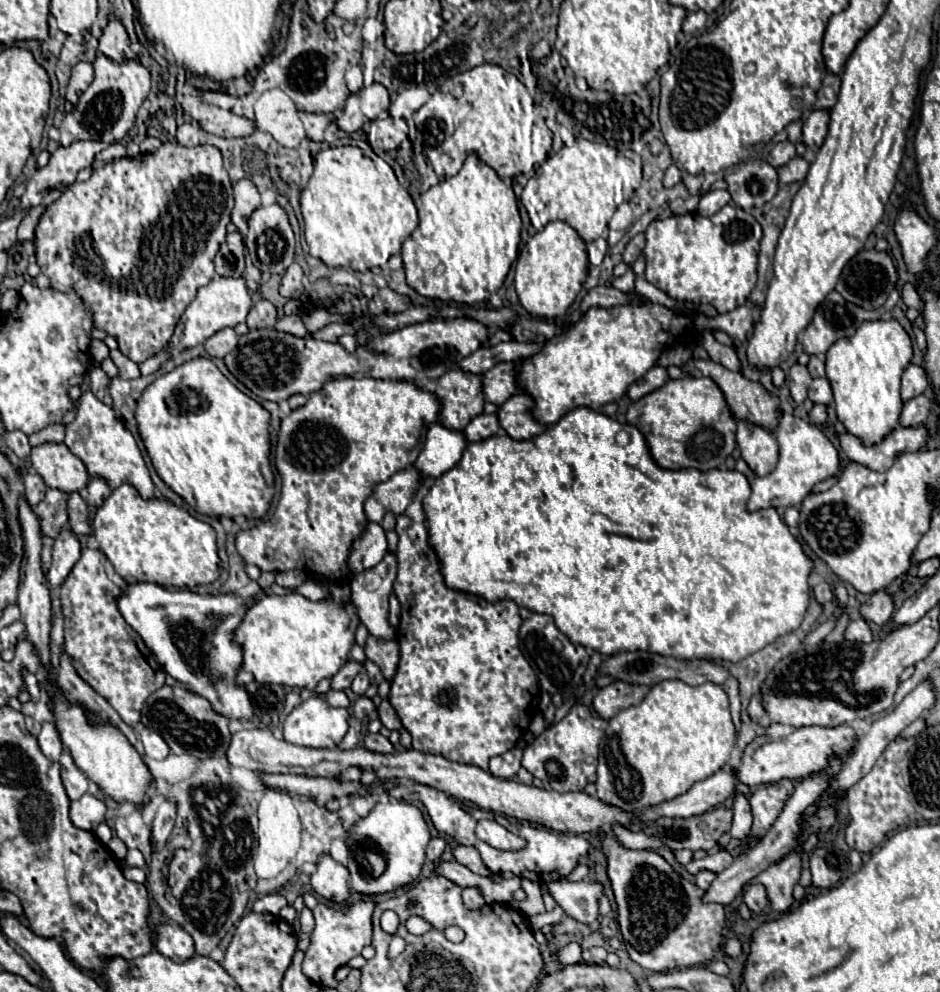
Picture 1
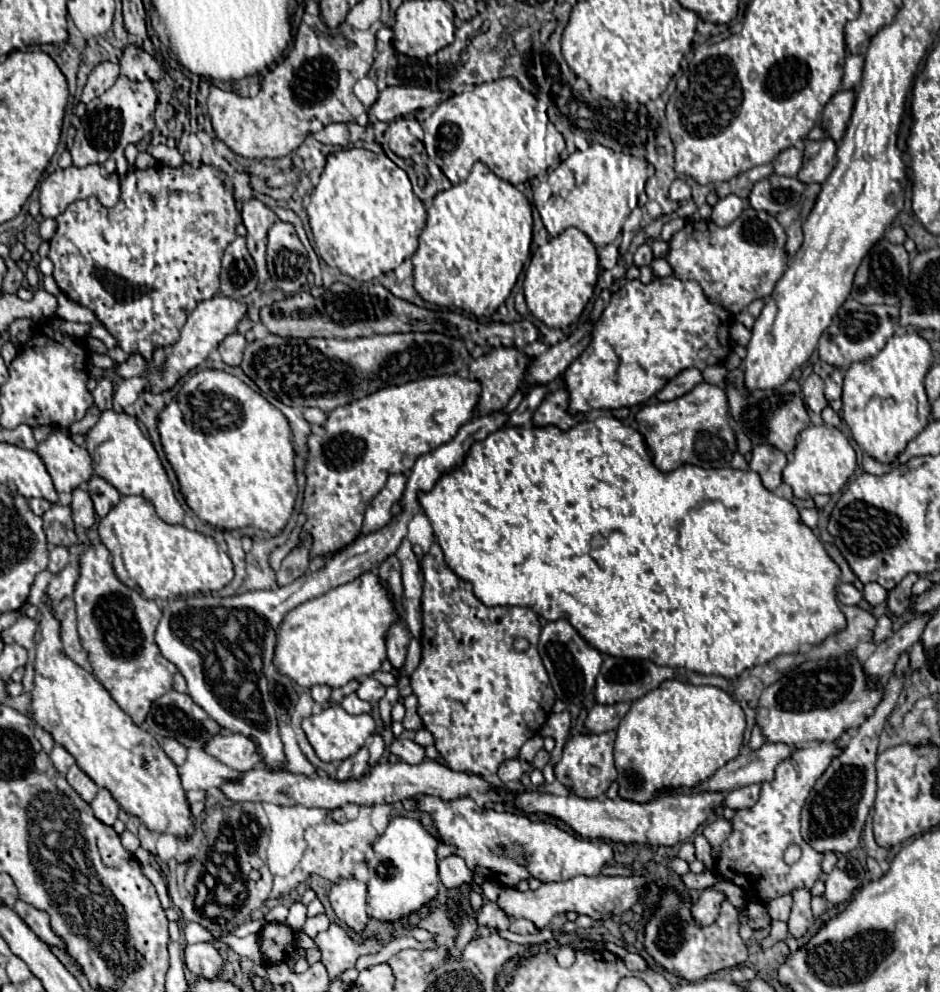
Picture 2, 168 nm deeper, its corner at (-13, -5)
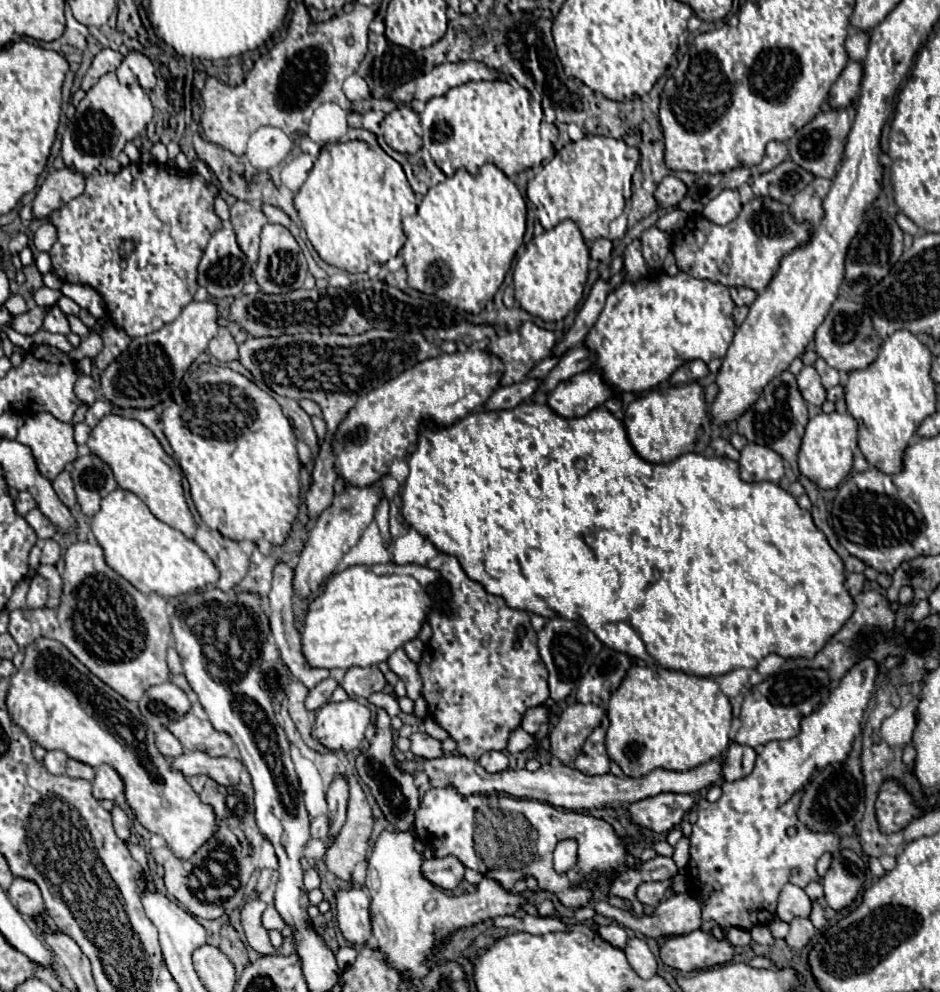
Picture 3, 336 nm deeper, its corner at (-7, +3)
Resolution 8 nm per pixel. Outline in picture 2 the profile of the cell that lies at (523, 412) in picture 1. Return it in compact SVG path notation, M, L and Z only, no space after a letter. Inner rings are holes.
M557 389L557 391L547 393L545 399L543 399L543 403L533 413L533 425L535 427L555 425L561 431L571 429L579 421L579 417L565 415L567 403L569 403L569 395L565 395L565 389Z

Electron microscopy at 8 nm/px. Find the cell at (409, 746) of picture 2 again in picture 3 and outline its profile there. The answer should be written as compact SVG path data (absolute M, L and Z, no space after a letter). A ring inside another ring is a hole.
M421 729L419 733L413 733L413 735L411 735L411 751L413 751L417 757L423 757L423 759L443 757L441 741L429 737L423 729Z

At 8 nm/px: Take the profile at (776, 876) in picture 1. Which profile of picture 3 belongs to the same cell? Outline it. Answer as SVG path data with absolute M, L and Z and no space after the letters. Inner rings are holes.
M793 919L791 923L791 929L789 929L789 935L785 937L787 945L801 951L809 941L811 937L817 933L817 929L813 927L813 923L809 919Z

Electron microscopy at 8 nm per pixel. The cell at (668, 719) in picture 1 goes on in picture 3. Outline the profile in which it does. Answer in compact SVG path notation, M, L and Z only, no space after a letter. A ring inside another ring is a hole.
M633 665L619 689L611 693L607 703L609 727L605 735L607 755L623 769L629 777L643 777L653 769L671 769L671 771L689 771L711 759L719 759L729 747L731 731L731 703L721 693L719 685L707 677L693 677L681 671L669 671L661 667L641 667Z

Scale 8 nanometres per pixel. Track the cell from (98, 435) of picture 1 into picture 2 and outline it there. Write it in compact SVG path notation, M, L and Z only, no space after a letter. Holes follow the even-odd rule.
M103 411L99 421L85 435L85 449L93 459L95 475L109 481L121 495L141 495L153 503L159 517L167 523L183 523L183 509L175 499L167 473L153 449L149 437L143 435L135 417L127 413Z

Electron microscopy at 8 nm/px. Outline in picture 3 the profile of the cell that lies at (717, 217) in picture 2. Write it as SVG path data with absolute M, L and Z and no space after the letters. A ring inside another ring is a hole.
M723 189L715 199L711 199L703 207L703 217L709 219L711 223L727 225L727 223L731 223L739 215L739 211L741 211L739 193L731 191L731 189Z

